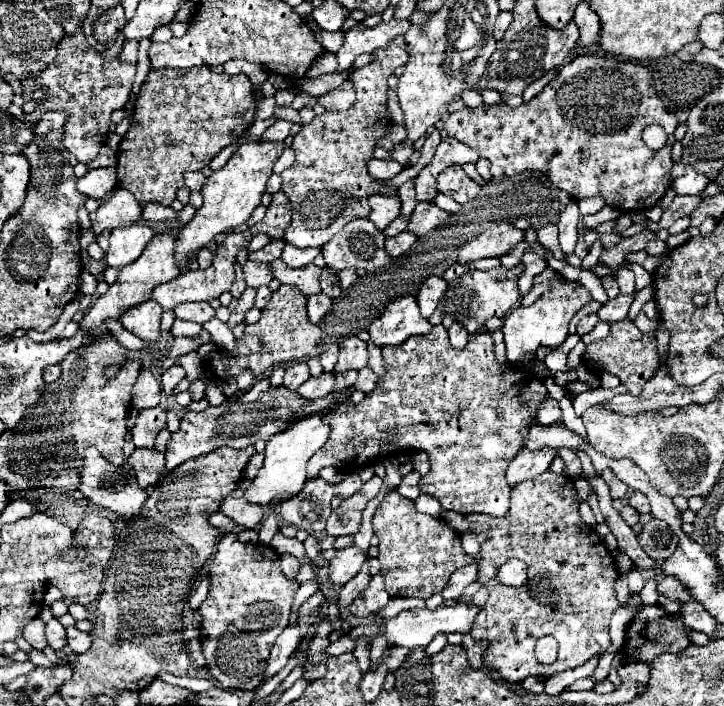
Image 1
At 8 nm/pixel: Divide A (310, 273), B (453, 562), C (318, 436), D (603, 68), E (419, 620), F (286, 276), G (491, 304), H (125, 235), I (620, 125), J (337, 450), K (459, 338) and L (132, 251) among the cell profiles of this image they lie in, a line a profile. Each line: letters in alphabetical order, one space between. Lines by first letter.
A F
B
C
D I
E
G
H L
J
K

